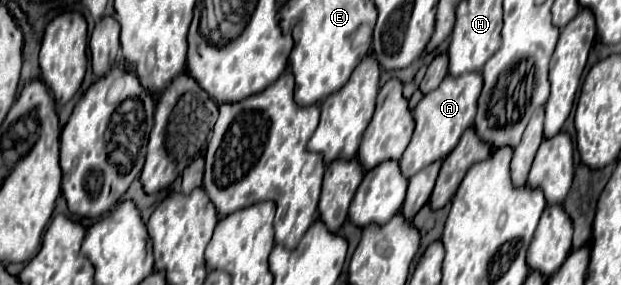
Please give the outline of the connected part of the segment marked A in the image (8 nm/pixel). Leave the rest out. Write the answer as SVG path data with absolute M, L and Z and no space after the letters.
M469 73L469 75L445 75L445 79L439 83L437 89L425 93L417 107L413 109L415 117L415 133L409 141L409 147L399 159L399 167L403 177L413 177L423 167L437 159L445 159L453 147L457 145L461 133L473 125L475 111L477 111L477 99L481 95L483 77L481 73Z

